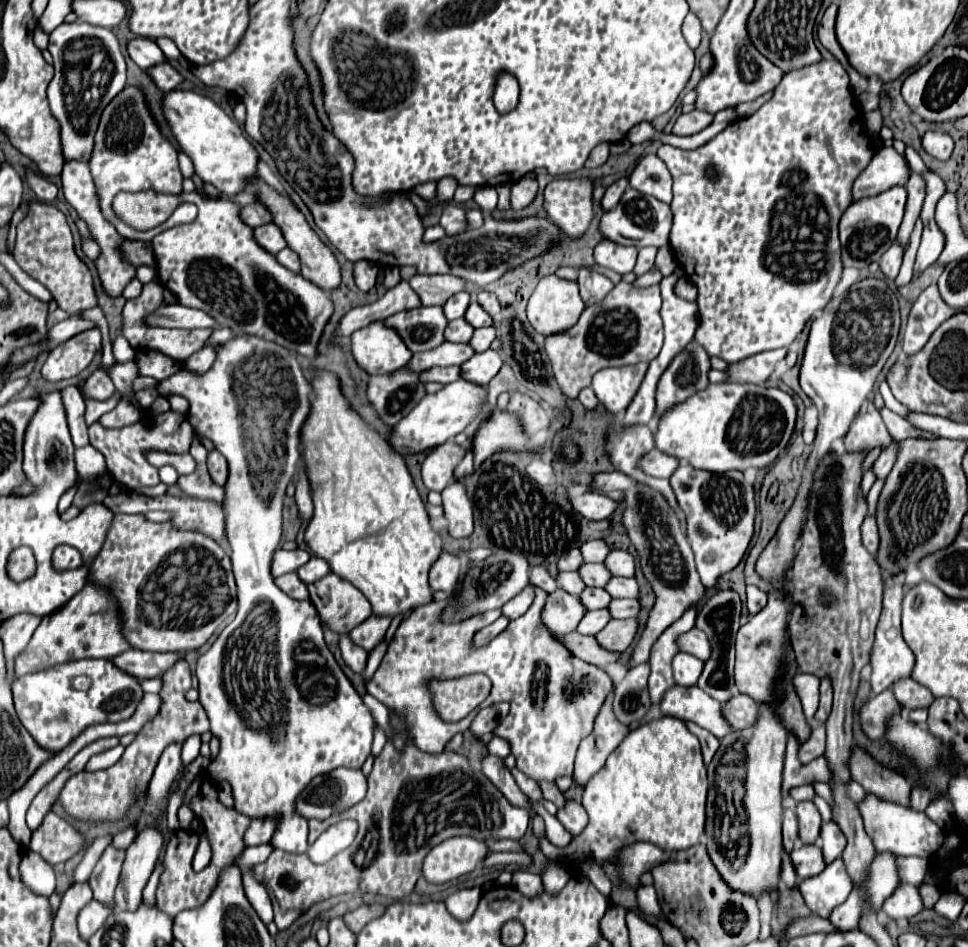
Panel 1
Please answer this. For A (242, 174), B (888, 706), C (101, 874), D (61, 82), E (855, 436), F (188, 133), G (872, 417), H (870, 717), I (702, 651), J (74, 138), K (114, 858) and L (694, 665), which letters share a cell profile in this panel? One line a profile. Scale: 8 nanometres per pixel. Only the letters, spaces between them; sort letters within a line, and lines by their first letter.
A F
B H
C K
D J
E G
I
L

